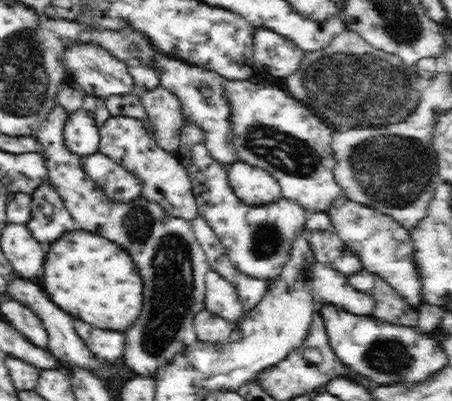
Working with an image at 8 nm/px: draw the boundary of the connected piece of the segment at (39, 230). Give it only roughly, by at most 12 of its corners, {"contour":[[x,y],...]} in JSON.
{"contour":[[52,182],[29,197],[27,226],[40,243],[80,229]]}

